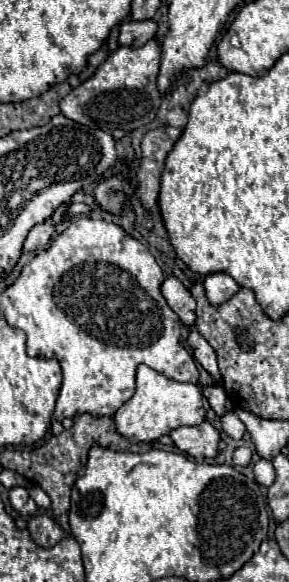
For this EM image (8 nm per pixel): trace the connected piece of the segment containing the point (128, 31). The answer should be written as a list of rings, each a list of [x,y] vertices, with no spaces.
[[[126,19],[120,27],[118,43],[122,47],[142,47],[146,41],[150,41],[156,33],[156,23],[154,21],[130,21]]]

